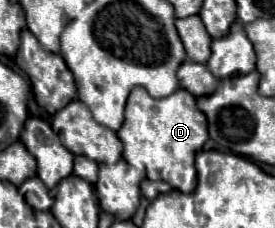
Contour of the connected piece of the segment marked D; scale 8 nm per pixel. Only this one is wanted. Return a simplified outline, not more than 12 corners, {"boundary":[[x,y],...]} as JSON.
{"boundary":[[189,91],[127,99],[121,159],[181,193],[207,117]]}

